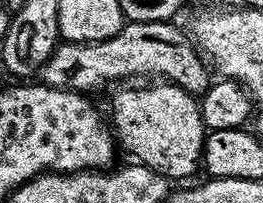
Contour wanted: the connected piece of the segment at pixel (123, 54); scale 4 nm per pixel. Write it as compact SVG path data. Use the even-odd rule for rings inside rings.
M126 21L123 22L121 31L104 41L59 42L40 70L41 82L48 87L94 93L90 91L98 91L109 83L122 85L127 81L161 81L175 83L191 95L201 96L212 82L211 68L195 47L193 38L183 28L182 32L180 28L173 27L174 25L170 21Z

